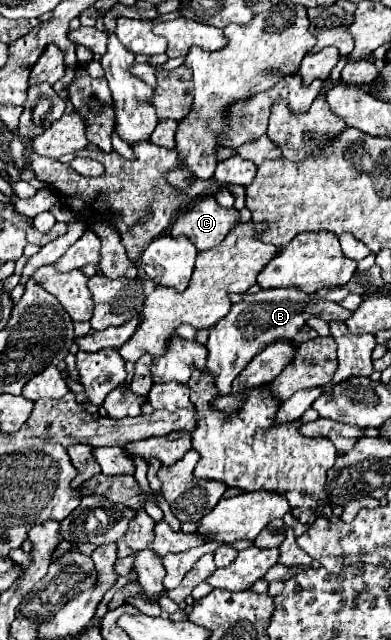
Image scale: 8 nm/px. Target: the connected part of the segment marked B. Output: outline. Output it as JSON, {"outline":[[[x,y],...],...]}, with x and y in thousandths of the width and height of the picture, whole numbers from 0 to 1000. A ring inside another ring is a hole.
{"outline":[[[716,448],[716,452],[670,452],[655,461],[624,458],[619,470],[593,477],[588,489],[558,502],[537,514],[537,527],[527,533],[532,545],[532,577],[552,589],[552,605],[563,608],[563,617],[583,617],[593,611],[593,595],[609,589],[609,583],[645,564],[650,555],[675,548],[685,539],[737,530],[747,533],[752,523],[783,511],[783,502],[798,495],[829,498],[834,505],[870,502],[880,505],[900,489],[864,473],[829,470],[808,461],[788,461],[767,452]]]}

